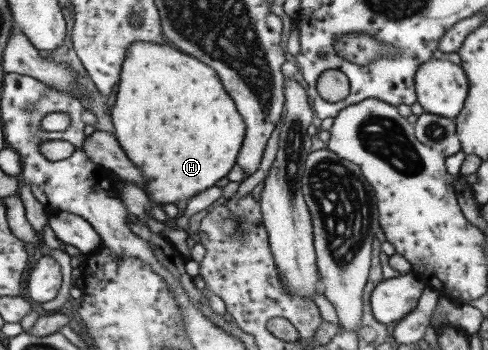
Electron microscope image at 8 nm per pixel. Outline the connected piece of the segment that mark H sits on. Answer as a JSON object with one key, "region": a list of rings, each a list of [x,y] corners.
{"region":[[[135,41],[126,48],[117,84],[114,105],[110,109],[110,119],[114,127],[113,135],[122,151],[124,151],[125,156],[132,162],[132,165],[140,169],[142,179],[154,179],[154,181],[144,182],[145,193],[154,204],[162,206],[166,203],[175,204],[177,201],[186,201],[186,199],[190,199],[193,195],[204,191],[204,189],[214,186],[218,179],[226,177],[226,174],[236,161],[238,150],[241,148],[245,127],[240,114],[236,111],[234,102],[222,87],[220,80],[218,80],[218,74],[214,73],[214,70],[208,65],[202,64],[195,57],[182,53],[178,49],[175,50],[172,46],[167,46],[166,43]]]}

